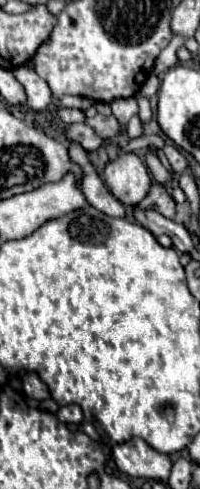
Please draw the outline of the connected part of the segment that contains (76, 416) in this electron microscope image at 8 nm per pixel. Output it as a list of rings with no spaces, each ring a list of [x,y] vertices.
[[[67,404],[67,406],[61,406],[57,410],[57,418],[65,424],[77,424],[83,420],[83,414],[81,414],[81,408],[77,404]]]

